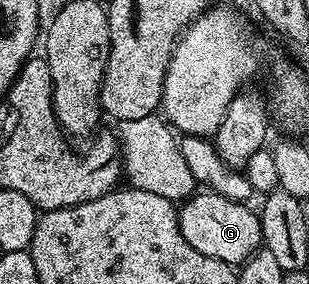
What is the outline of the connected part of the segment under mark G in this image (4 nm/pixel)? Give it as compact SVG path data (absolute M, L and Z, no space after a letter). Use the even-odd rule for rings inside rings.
M197 191L178 208L182 238L186 238L198 254L206 254L206 258L218 258L218 262L233 266L243 265L262 244L259 215L248 207L247 203L232 201L213 191Z

